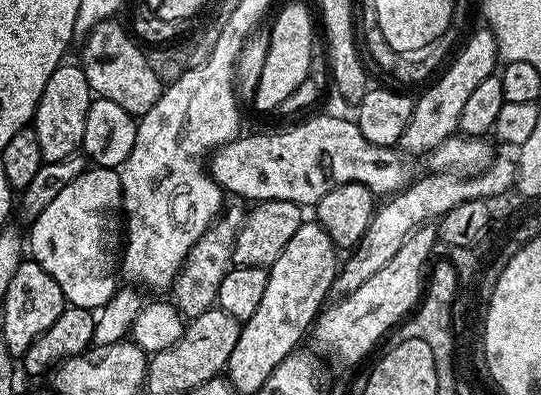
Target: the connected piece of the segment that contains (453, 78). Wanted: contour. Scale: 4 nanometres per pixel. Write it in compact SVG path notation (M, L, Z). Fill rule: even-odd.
M489 30L474 32L467 38L466 45L464 44L465 40L457 49L458 57L450 65L448 65L449 63L445 65L446 73L444 73L444 68L441 75L429 85L431 88L422 97L419 95L415 99L414 113L400 141L403 153L411 152L414 156L425 157L433 148L440 146L450 136L455 135L458 132L460 113L466 105L468 94L472 94L472 90L480 82L484 82L484 78L495 75L494 63L499 63L500 57L498 43L493 32Z

